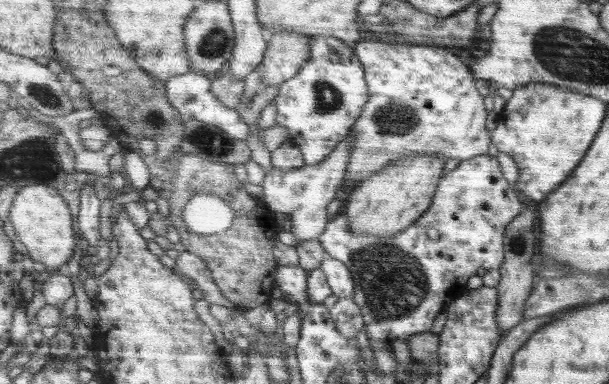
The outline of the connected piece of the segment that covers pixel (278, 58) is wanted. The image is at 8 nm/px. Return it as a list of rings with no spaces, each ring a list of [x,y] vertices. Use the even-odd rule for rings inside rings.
[[[278,30],[267,37],[267,48],[259,65],[261,88],[292,79],[310,59],[311,35]]]

